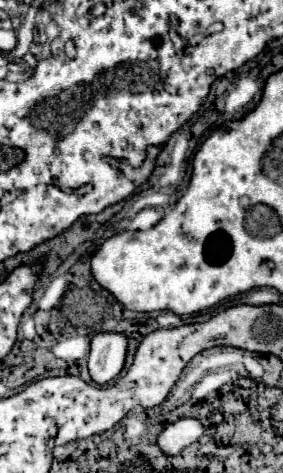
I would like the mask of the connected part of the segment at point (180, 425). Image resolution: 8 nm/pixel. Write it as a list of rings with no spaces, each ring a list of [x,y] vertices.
[[[186,418],[172,426],[166,426],[166,430],[158,436],[158,444],[166,454],[174,456],[186,446],[190,446],[192,442],[196,442],[202,434],[204,434],[202,424],[194,418]]]

